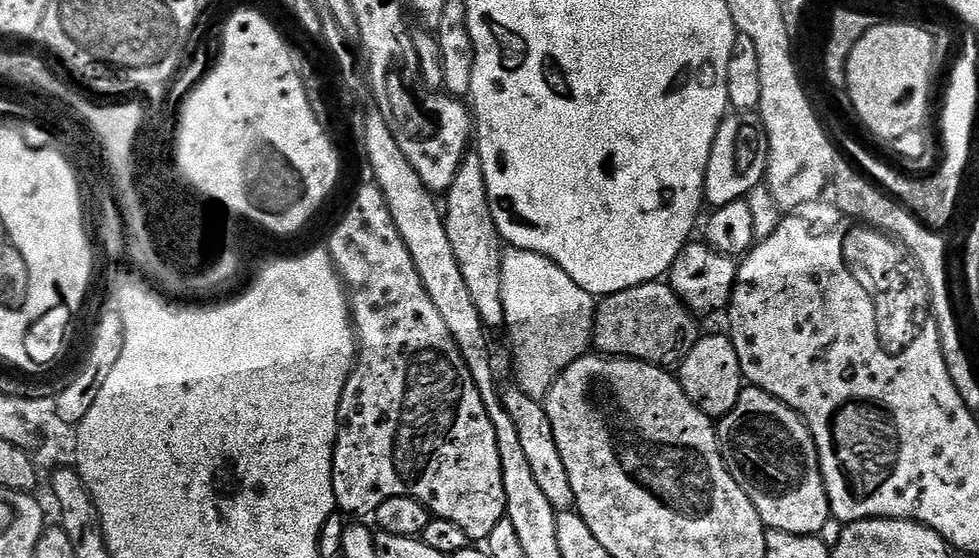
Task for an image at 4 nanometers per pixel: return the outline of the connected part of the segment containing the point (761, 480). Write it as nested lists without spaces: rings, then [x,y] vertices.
[[[745,387],[734,410],[719,417],[716,424],[716,440],[720,444],[726,470],[730,470],[734,482],[742,486],[746,498],[754,502],[754,510],[758,510],[765,529],[782,530],[786,534],[799,536],[819,536],[822,526],[826,526],[826,522],[833,519],[816,443],[810,430],[804,425],[804,419],[790,406],[766,394],[766,390]]]

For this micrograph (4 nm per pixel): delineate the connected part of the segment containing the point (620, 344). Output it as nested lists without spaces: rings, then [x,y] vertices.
[[[653,282],[634,286],[613,296],[605,296],[597,303],[592,344],[597,353],[606,356],[643,360],[645,364],[657,366],[676,366],[702,335],[696,320],[671,284]]]

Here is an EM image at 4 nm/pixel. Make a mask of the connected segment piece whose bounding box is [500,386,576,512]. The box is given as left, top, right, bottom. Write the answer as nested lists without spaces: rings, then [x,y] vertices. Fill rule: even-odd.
[[[518,386],[500,388],[500,397],[506,406],[506,414],[514,421],[518,430],[518,439],[522,441],[522,451],[530,465],[530,471],[538,481],[542,494],[557,512],[575,509],[574,486],[570,486],[570,474],[566,474],[566,465],[562,462],[562,454],[558,454],[558,442],[554,442],[554,426],[550,426],[550,418],[546,414],[543,403],[527,396]]]

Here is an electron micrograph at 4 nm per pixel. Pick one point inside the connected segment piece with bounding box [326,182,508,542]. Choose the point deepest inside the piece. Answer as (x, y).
(412, 423)

